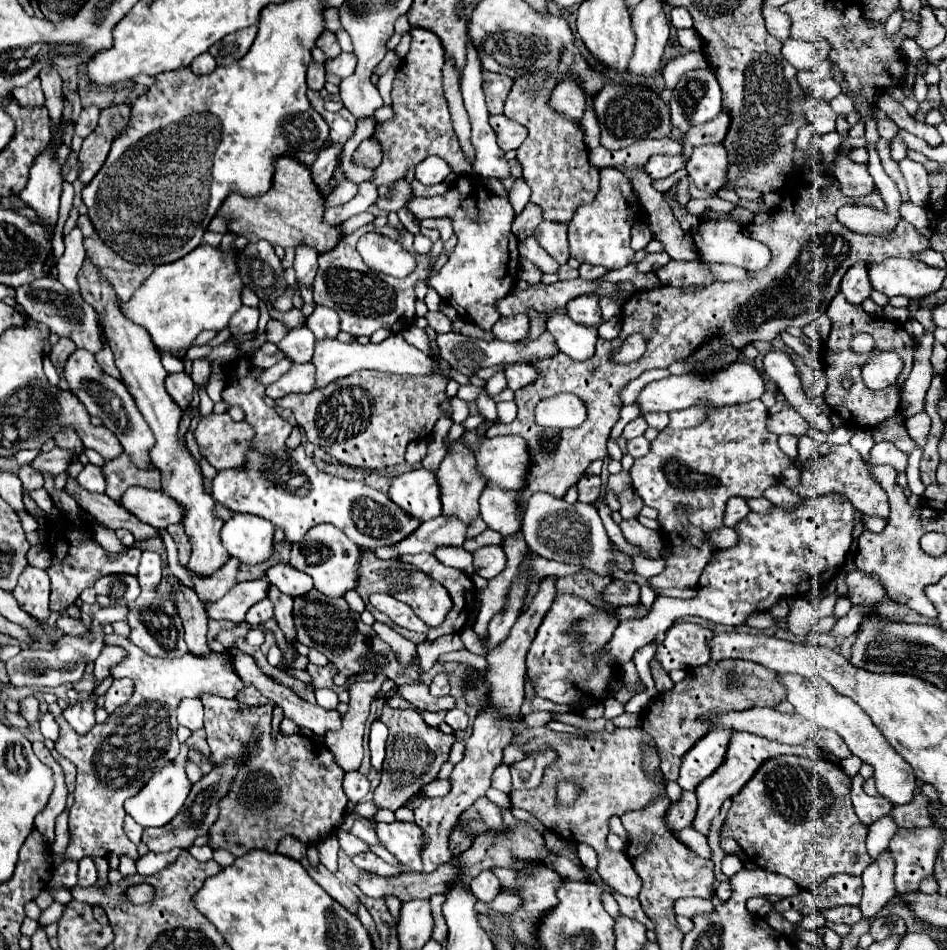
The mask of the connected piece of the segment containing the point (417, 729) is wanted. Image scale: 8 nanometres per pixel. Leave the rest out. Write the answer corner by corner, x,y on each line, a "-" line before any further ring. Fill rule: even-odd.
387,702
381,710
381,720
389,728
389,740
387,740
387,756
383,762
381,772
381,784
373,792
373,802
381,808
397,810
401,808
413,794
419,792
423,784
429,784
435,780
441,766
447,762
449,748
455,742
453,734
443,734
437,728
429,728
415,708
391,708

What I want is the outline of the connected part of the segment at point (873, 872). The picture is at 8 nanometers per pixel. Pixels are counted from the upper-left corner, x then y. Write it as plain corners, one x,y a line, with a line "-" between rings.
883,850
871,866
863,872
863,900
859,904
863,916
875,916
893,896
895,896
895,884
893,884
893,856
891,850

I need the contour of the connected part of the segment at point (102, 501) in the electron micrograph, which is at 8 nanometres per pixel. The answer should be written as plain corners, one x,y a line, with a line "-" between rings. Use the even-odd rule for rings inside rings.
67,474
65,492
71,494
71,498
75,498
75,502
79,504
79,508
83,512
87,512
91,518
95,518
105,528
111,528
111,530
125,528
135,536
135,540
157,536
157,530
153,526
137,522
137,518
133,518
133,514
129,514
125,508
117,506
117,502
113,502
107,494
93,494
93,492
81,488
81,484
75,478
71,478
69,474

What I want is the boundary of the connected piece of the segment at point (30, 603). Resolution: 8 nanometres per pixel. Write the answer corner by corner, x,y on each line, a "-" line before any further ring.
27,566
13,590
19,606
29,612
37,620
45,620
49,616
49,576
45,570

